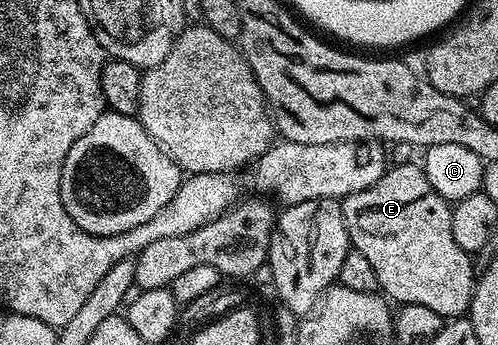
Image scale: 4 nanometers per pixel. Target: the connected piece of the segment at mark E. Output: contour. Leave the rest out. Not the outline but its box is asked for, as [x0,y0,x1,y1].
[342,162,474,320]

